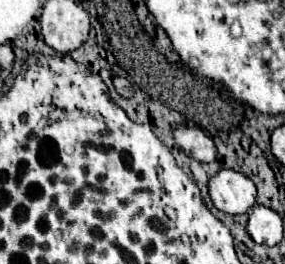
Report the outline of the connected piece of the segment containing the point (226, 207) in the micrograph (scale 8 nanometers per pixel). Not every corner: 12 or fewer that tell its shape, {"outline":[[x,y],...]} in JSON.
{"outline":[[220,169],[208,189],[214,207],[242,215],[256,205],[256,185]]}

